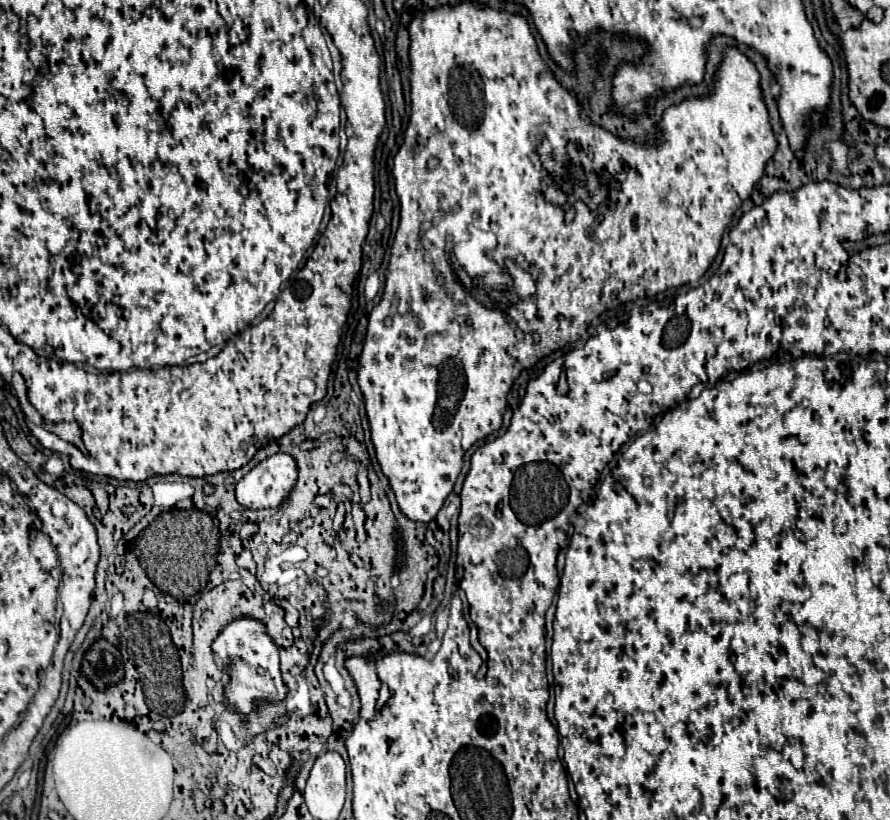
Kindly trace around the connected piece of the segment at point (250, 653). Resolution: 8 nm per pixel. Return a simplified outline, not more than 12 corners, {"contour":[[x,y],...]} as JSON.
{"contour":[[254,616],[212,640],[242,716],[288,696],[280,650]]}

